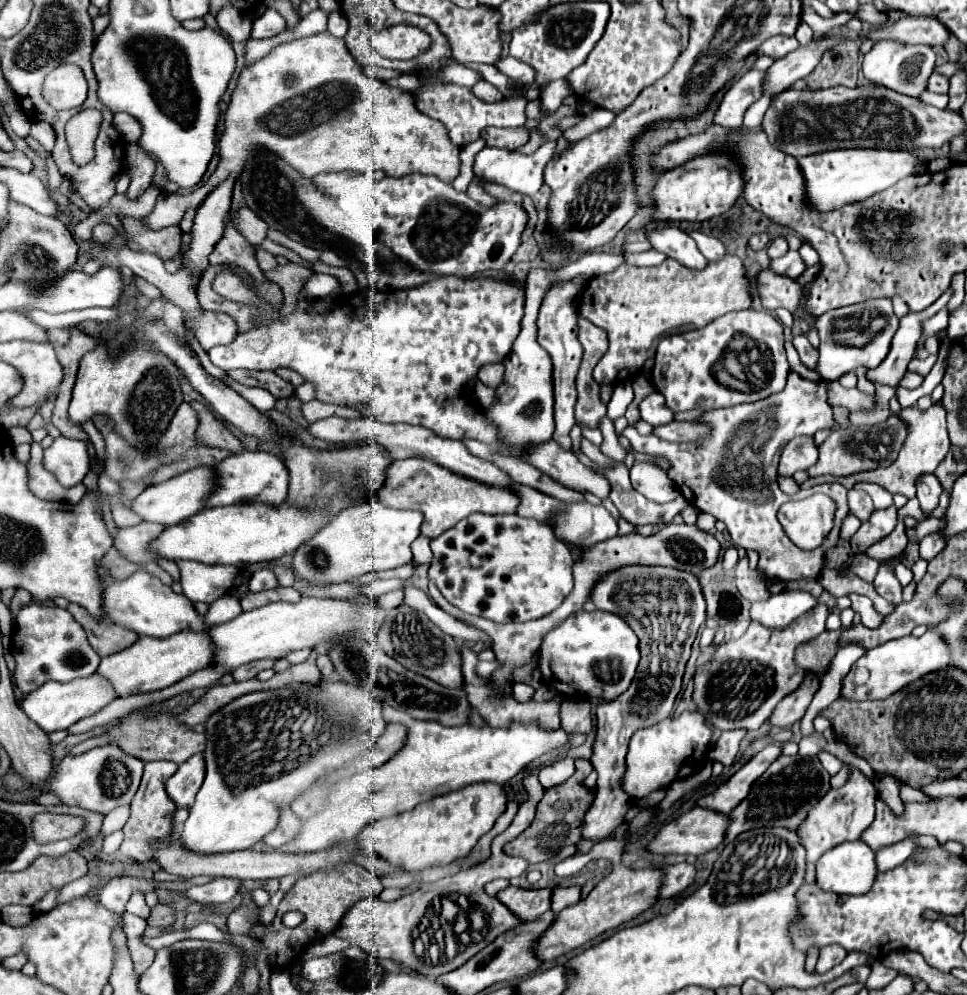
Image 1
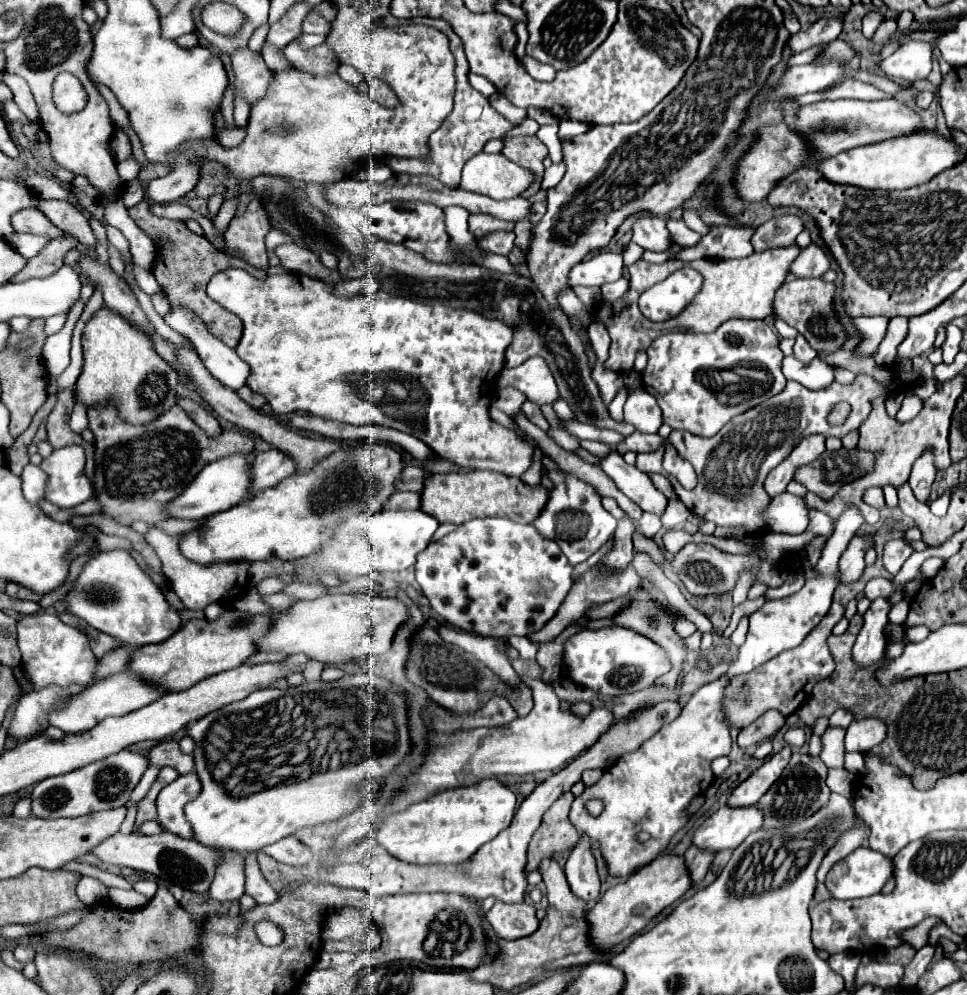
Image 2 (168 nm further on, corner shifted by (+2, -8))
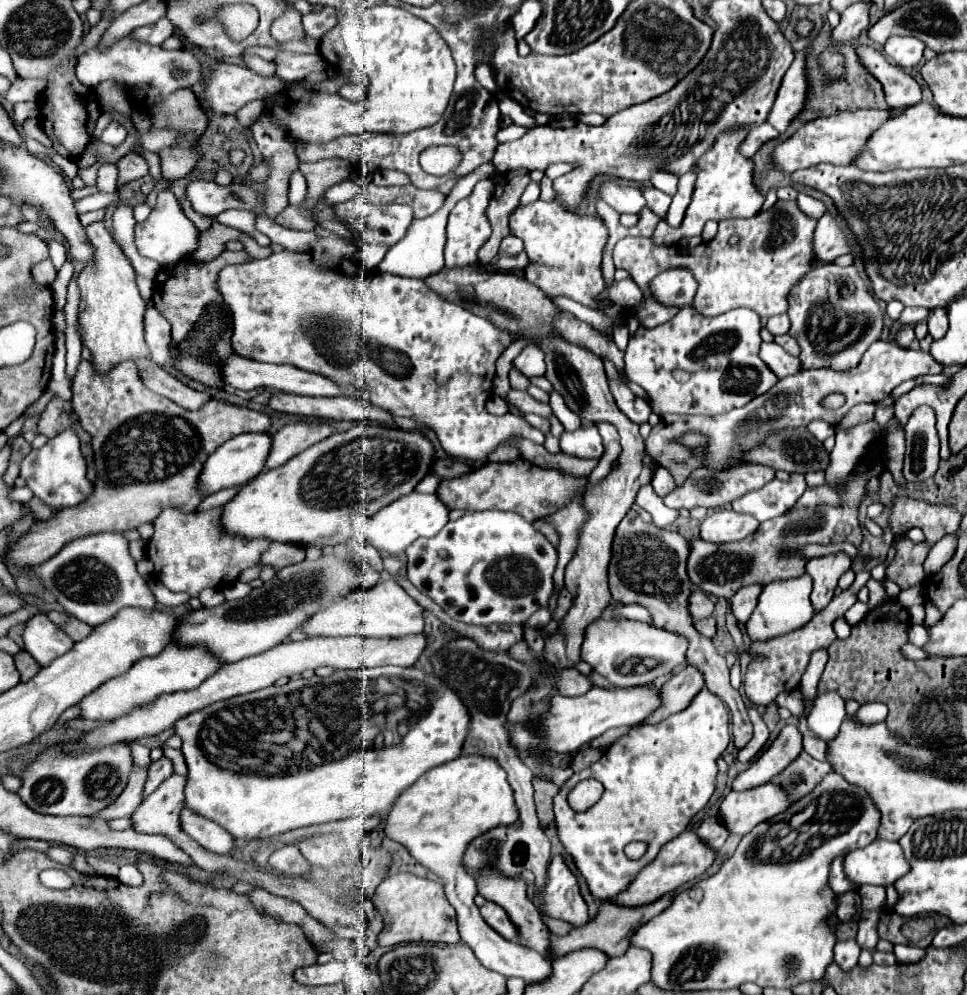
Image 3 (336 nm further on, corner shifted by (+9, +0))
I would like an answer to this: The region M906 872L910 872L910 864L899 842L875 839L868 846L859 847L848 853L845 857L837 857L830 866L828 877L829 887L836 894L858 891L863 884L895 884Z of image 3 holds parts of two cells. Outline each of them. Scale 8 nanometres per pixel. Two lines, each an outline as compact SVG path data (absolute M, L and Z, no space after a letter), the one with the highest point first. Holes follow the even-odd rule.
M875 839L868 846L854 849L844 857L844 872L858 887L863 884L894 885L906 872L910 872L910 864L899 842Z
M837 857L830 866L828 877L829 887L836 894L844 894L844 892L858 891L858 886L854 881L849 881L849 877L844 872L844 857Z

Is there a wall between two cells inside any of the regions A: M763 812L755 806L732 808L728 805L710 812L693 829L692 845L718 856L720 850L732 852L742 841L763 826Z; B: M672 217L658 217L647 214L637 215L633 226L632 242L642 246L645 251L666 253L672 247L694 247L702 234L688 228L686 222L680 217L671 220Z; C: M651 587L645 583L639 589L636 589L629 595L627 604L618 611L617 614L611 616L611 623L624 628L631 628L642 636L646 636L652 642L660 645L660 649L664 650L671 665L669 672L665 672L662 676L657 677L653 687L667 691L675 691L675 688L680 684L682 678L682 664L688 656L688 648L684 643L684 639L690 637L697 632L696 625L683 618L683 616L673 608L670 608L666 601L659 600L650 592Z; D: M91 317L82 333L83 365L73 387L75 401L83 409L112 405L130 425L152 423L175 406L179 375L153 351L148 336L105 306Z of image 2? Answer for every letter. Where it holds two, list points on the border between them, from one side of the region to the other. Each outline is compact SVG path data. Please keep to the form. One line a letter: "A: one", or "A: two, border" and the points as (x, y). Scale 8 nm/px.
A: one
B: two, border (667, 218), (666, 227), (674, 245)
C: two, border (682, 616), (674, 628), (684, 638)
D: one

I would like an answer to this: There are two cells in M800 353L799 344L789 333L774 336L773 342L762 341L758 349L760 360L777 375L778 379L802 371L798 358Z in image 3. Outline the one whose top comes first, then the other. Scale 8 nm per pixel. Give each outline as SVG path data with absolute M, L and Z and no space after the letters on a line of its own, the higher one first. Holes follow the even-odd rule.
M789 333L774 336L773 342L778 346L782 346L782 348L791 356L799 357L799 354L801 353L799 344L797 344L796 339L793 339L793 336Z
M762 341L760 349L758 349L758 356L777 375L778 379L802 371L799 358L789 355L782 346L778 346L774 342Z

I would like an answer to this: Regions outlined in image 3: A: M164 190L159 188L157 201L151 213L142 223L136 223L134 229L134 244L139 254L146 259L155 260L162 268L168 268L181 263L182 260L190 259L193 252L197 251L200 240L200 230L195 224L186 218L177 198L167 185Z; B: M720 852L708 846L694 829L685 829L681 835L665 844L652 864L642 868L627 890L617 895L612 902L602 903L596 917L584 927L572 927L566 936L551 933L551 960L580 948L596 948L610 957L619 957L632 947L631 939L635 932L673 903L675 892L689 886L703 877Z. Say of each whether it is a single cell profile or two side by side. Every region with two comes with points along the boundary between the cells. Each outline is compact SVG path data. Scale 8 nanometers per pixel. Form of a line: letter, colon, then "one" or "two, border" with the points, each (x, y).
A: one
B: two, border (674, 892), (668, 891), (643, 905), (629, 906), (611, 902)

